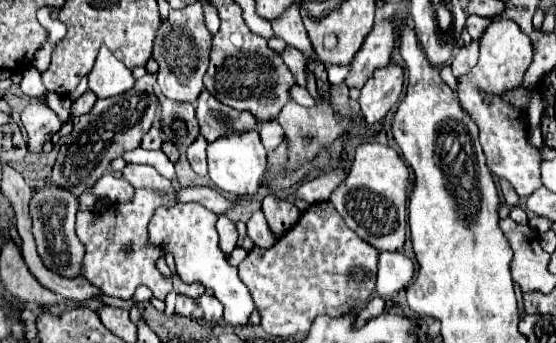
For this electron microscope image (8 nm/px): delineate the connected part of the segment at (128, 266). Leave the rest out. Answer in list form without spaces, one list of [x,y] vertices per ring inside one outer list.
[[[126,166],[124,168],[126,180],[134,186],[134,198],[126,204],[112,204],[104,212],[78,212],[76,218],[76,234],[80,242],[86,246],[84,256],[84,272],[82,276],[88,278],[96,288],[100,288],[106,296],[130,300],[140,286],[146,284],[154,298],[164,300],[166,294],[172,290],[172,278],[166,278],[158,272],[156,260],[164,256],[164,250],[148,240],[148,222],[154,216],[158,206],[174,206],[174,188],[172,182],[166,180],[156,172],[152,166]]]

